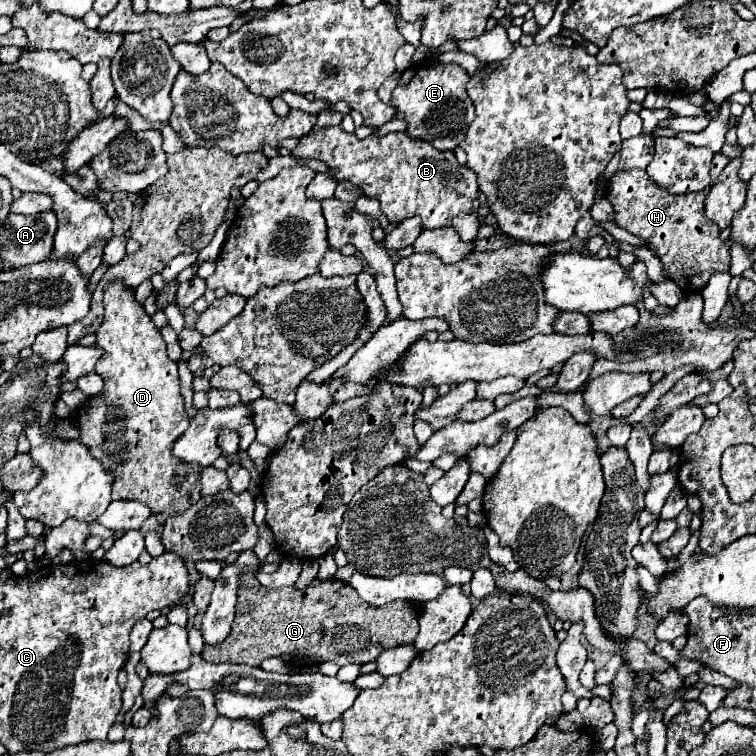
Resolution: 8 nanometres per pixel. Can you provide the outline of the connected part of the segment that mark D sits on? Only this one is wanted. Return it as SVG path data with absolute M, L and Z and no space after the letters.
M114 279L104 287L104 321L96 331L94 345L104 351L104 355L96 363L96 373L104 379L104 391L92 397L78 411L80 417L76 417L76 425L82 431L82 443L90 447L96 459L102 459L102 463L106 463L106 467L114 471L114 501L140 501L148 505L152 513L182 513L186 507L194 505L200 499L200 467L184 463L170 451L174 439L178 439L178 435L186 431L186 423L190 421L184 413L184 401L180 397L178 367L176 361L168 359L166 343L152 317L134 299L134 289L126 287L122 279Z

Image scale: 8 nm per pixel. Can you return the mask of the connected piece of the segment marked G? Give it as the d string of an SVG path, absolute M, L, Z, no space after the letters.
M254 573L244 575L238 589L238 607L232 623L230 635L218 645L204 645L202 659L214 663L244 663L250 667L258 667L268 657L280 657L288 667L306 667L322 661L332 661L336 665L348 663L368 663L376 661L378 655L396 645L410 645L418 633L418 617L416 607L406 601L386 603L382 607L370 607L364 603L358 593L344 581L328 579L328 581L312 581L304 591L294 587L282 587L274 591L266 591Z

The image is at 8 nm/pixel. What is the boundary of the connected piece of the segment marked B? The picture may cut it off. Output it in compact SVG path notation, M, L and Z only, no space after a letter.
M328 127L316 135L302 137L292 155L304 159L314 157L328 163L338 181L348 179L360 187L366 197L378 199L382 213L390 223L400 223L406 217L418 215L424 229L452 227L462 241L476 241L476 233L480 229L478 181L470 167L456 161L454 151L438 151L420 139L410 143L410 137L404 131L358 139L340 127Z

